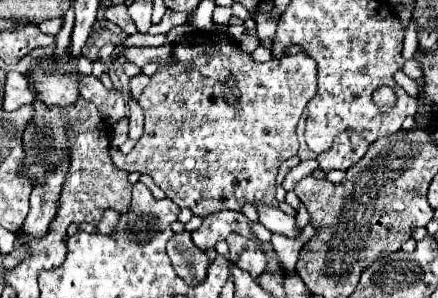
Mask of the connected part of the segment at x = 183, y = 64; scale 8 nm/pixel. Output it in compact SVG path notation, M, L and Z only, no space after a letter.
M193 33L187 43L175 45L175 65L159 67L151 77L149 87L139 97L145 113L145 133L129 155L111 151L115 167L127 173L145 173L153 177L157 187L175 201L187 207L193 215L207 217L219 211L241 211L245 203L271 205L275 199L275 177L279 165L297 155L299 141L295 127L305 105L317 93L315 61L307 55L289 55L255 63L249 53L243 53L233 41L219 41L213 33Z

